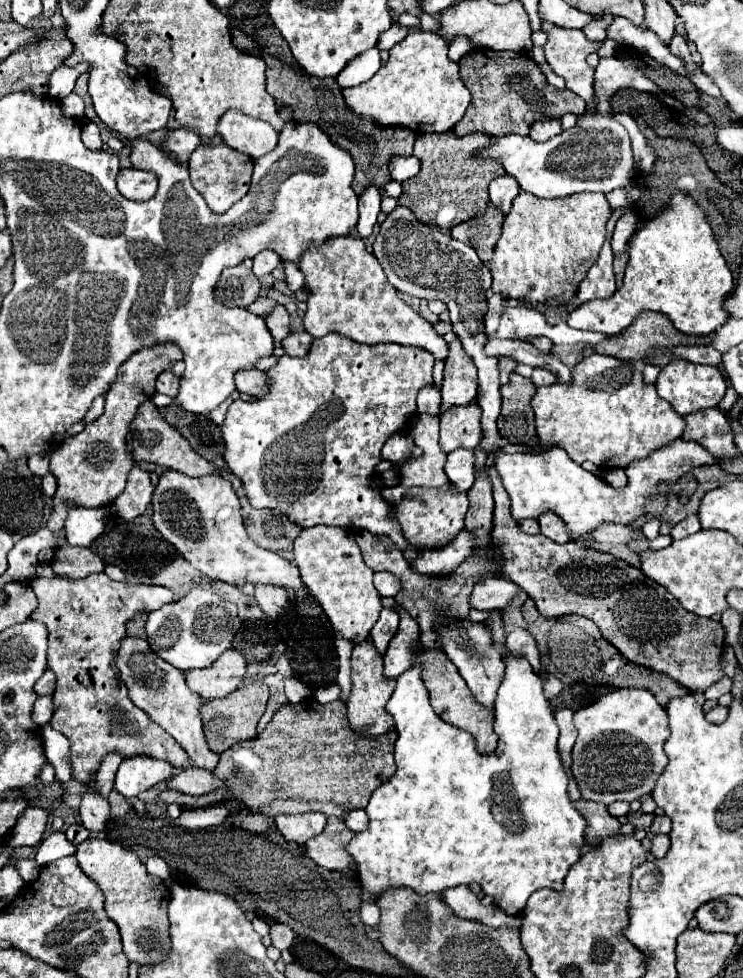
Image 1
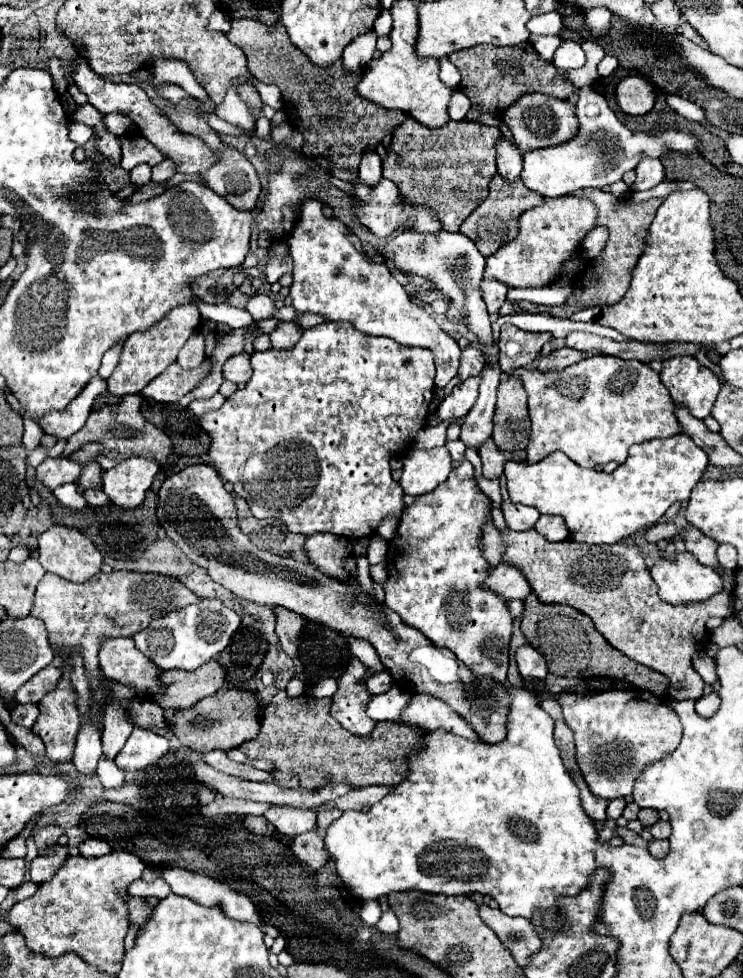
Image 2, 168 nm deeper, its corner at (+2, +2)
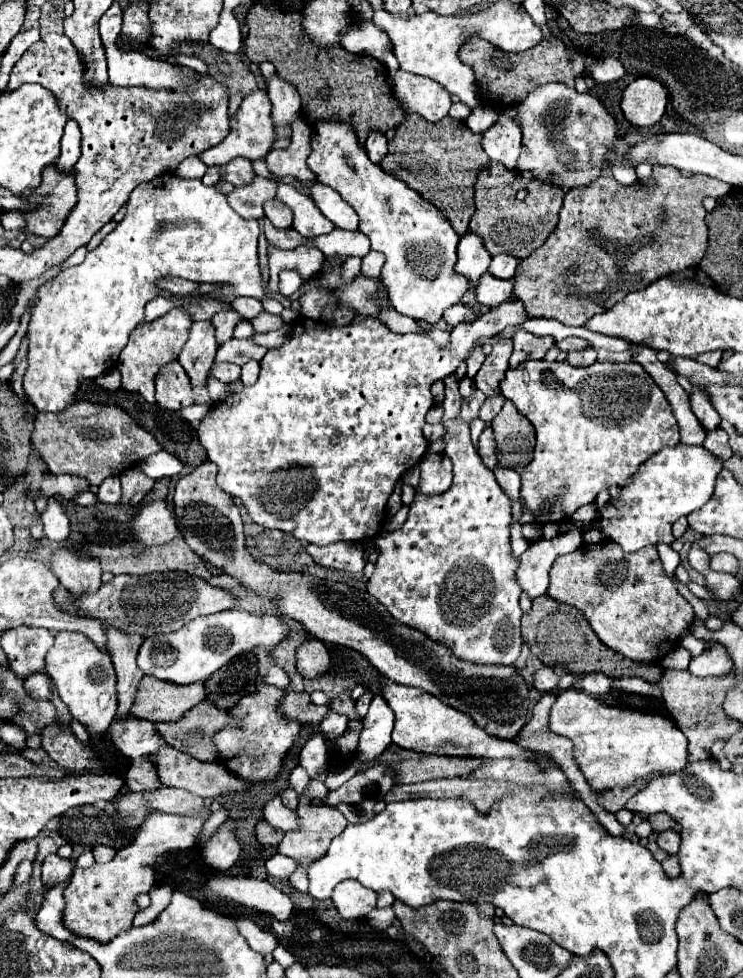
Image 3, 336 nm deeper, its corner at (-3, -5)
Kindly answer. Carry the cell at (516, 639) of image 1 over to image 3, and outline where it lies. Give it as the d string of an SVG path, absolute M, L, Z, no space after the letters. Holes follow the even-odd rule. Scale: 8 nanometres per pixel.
M545 665L539 667L539 669L535 671L535 675L533 675L533 687L535 687L537 691L541 691L541 693L553 691L555 685L557 685L557 681L559 681L559 675L557 675L553 669L545 667Z

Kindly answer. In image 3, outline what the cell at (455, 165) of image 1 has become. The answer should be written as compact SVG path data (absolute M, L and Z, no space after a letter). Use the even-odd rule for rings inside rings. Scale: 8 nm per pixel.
M407 115L405 123L397 125L395 137L389 141L389 153L381 161L385 173L401 179L407 187L433 203L451 221L457 235L469 231L469 219L475 207L475 183L481 171L489 167L491 159L481 147L481 135L471 133L463 121L445 117L429 123L419 115Z

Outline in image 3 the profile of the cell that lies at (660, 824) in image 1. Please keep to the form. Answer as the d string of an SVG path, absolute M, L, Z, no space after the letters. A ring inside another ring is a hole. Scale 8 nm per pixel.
M673 829L659 833L657 835L657 845L667 853L677 853L677 849L679 849L679 833L673 831Z

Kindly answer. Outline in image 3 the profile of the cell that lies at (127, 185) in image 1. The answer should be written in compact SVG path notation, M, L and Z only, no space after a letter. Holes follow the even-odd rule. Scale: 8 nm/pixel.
M195 155L187 157L185 161L181 161L181 165L175 169L175 175L179 179L201 179L207 171L207 165L201 163Z

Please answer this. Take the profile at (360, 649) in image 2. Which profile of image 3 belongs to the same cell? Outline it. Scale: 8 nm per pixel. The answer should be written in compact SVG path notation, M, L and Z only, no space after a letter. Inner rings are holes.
M379 677L381 693L389 707L395 713L395 729L393 729L393 743L405 749L413 749L419 753L435 753L435 755L459 755L459 757L489 757L489 759L503 759L503 757L523 757L529 755L527 749L517 745L515 741L505 741L487 735L481 727L473 723L471 717L461 715L461 711L441 703L437 697L429 695L423 689L413 689L405 685L397 685L391 679Z

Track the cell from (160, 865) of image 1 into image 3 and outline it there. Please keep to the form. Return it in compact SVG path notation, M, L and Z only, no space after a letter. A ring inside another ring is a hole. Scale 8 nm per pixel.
M237 917L235 925L237 925L239 933L247 939L251 949L255 949L255 951L259 951L263 955L267 955L267 953L271 953L275 949L275 945L277 945L275 935L269 933L269 931L263 931L255 921L245 919L245 917Z

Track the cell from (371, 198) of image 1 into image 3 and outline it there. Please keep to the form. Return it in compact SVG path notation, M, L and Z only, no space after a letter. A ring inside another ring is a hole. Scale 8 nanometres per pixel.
M379 131L369 133L369 137L365 141L365 151L367 151L371 163L379 165L383 161L383 157L387 155L387 139L385 139L385 135L381 135Z

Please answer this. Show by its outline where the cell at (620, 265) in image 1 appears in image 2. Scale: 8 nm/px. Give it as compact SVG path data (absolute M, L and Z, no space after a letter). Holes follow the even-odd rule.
M582 188L582 190L572 192L572 196L586 198L596 206L596 210L598 210L596 226L608 228L608 240L606 240L604 250L596 258L586 262L586 266L574 278L572 294L568 296L568 300L564 304L560 304L560 306L534 304L536 312L552 314L558 318L570 318L574 312L580 312L584 308L602 306L602 304L616 304L622 300L622 296L626 294L626 290L630 286L632 270L634 270L640 254L644 252L650 224L656 216L658 206L664 202L664 198L650 198L646 202L630 202L630 198L616 198L608 190L600 190L600 188Z

